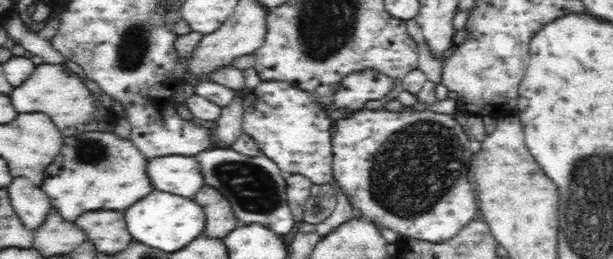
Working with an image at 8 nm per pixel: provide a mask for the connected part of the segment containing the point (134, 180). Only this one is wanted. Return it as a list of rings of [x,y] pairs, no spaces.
[[[111,131],[85,132],[86,136],[64,137],[62,152],[46,168],[42,190],[50,196],[52,206],[66,220],[76,220],[88,210],[126,210],[155,190],[146,176],[147,158],[131,140]]]

